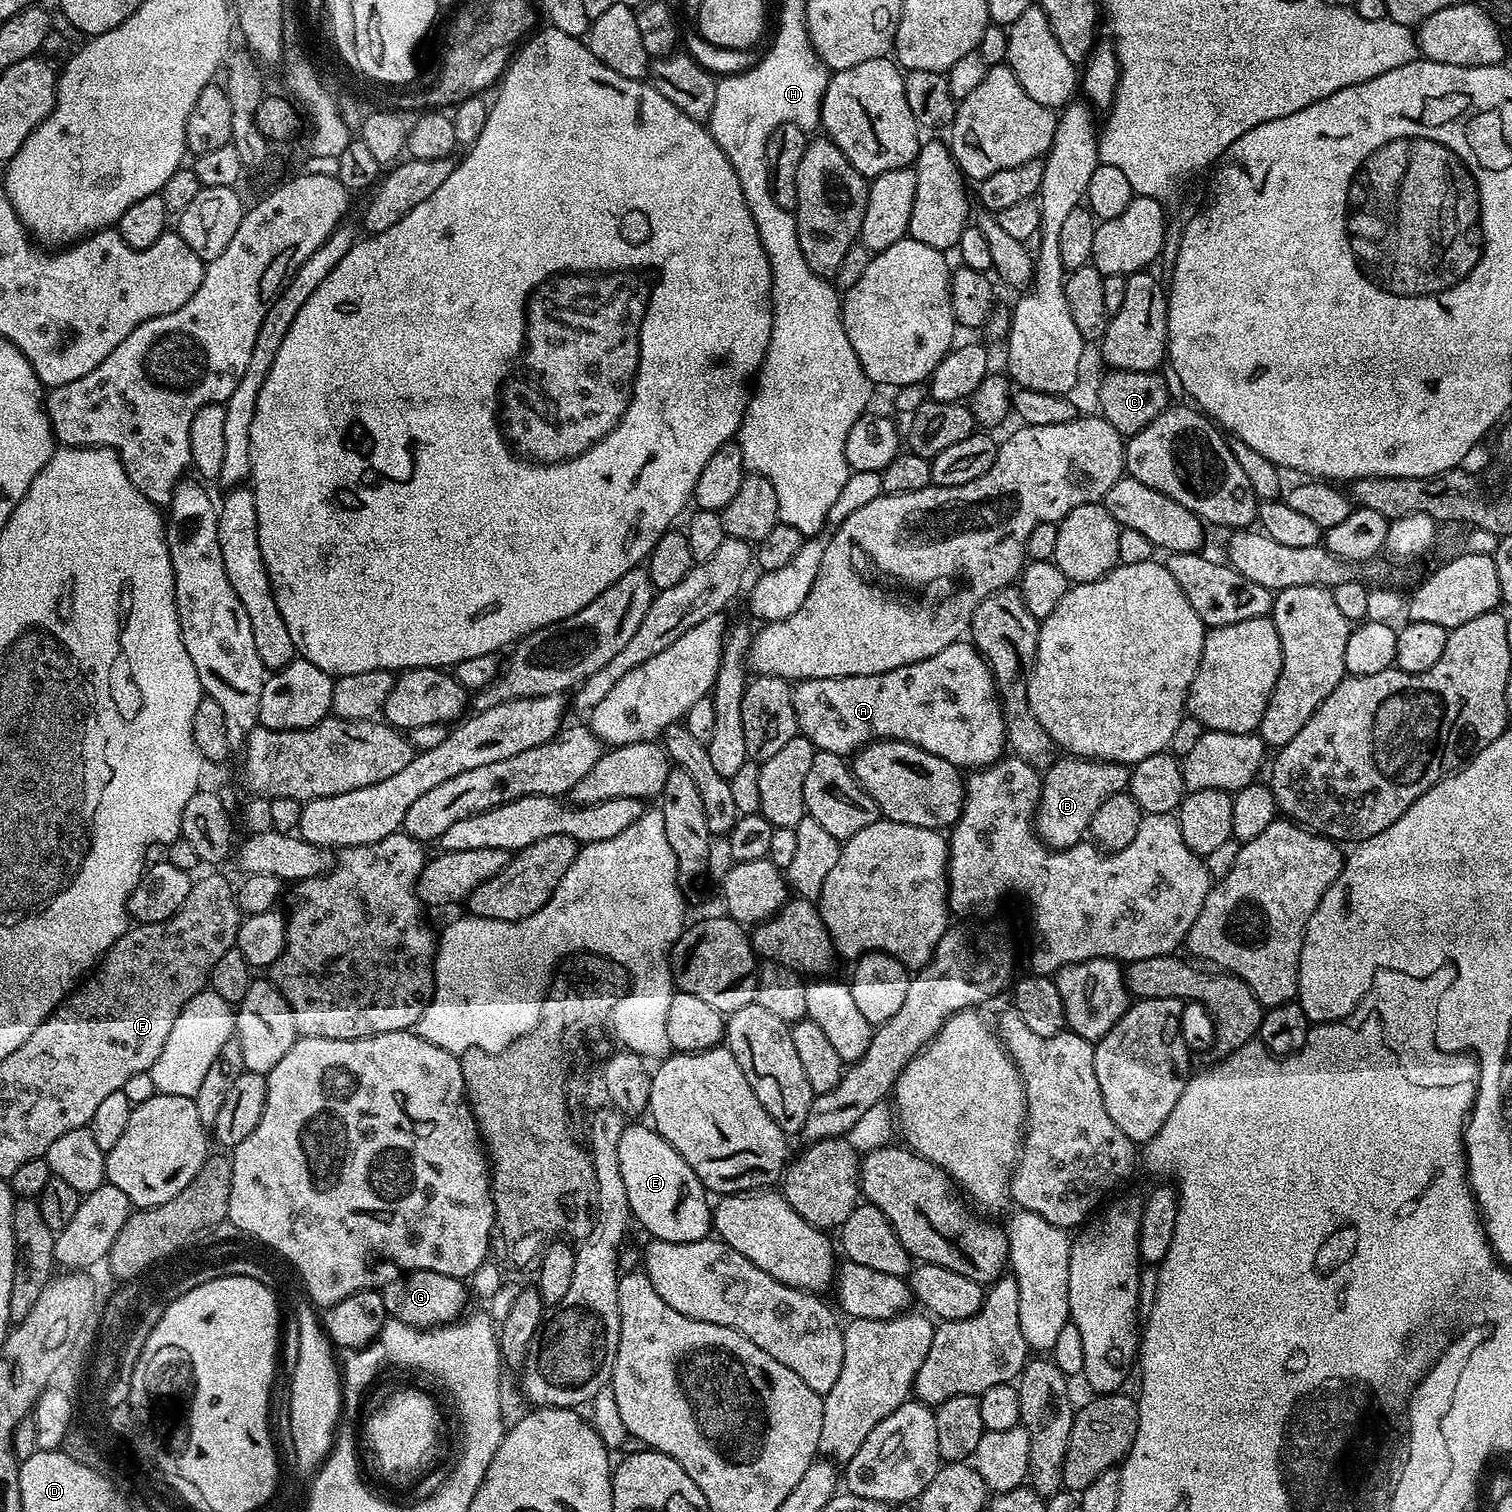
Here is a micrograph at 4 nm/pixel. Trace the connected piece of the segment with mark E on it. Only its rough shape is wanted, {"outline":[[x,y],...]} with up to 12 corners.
{"outline":[[625,1127],[631,1219],[653,1240],[709,1239],[704,1184],[655,1127]]}

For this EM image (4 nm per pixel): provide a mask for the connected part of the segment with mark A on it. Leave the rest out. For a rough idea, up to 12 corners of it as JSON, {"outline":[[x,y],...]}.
{"outline":[[964,638],[882,674],[801,680],[799,735],[848,758],[905,740],[961,770],[1006,752]]}

